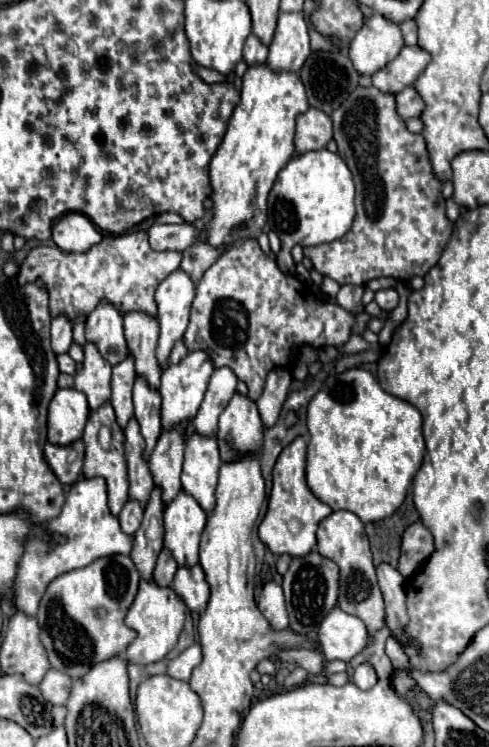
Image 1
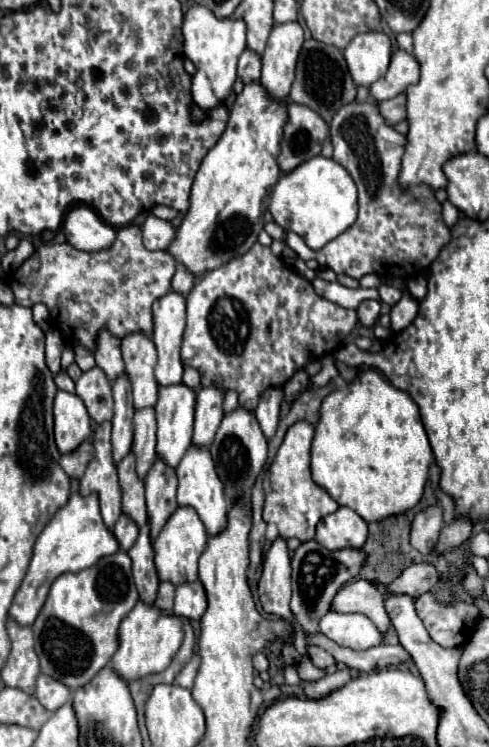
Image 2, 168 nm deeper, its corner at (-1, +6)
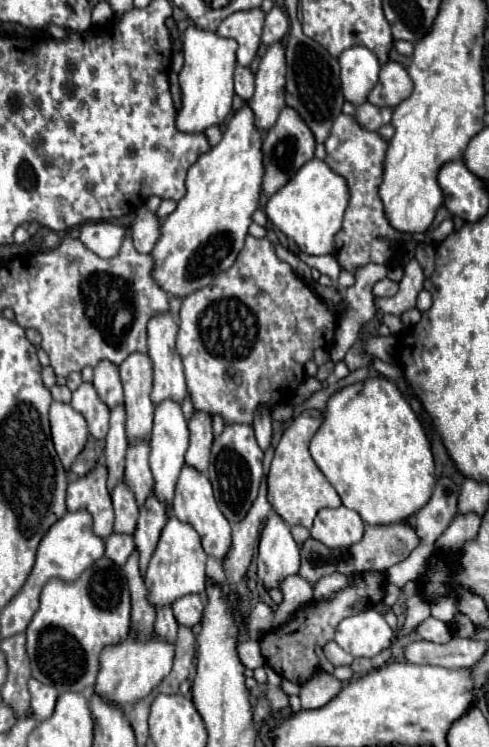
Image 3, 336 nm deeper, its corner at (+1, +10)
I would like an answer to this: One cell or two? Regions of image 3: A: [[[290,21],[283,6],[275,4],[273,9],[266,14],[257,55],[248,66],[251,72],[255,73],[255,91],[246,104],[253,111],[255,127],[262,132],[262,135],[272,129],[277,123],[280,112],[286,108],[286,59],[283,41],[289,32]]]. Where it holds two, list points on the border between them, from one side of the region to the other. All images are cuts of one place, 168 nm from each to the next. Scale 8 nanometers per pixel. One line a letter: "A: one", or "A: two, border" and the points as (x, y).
A: two, border (282, 42), (271, 45), (264, 52), (260, 58), (256, 73)

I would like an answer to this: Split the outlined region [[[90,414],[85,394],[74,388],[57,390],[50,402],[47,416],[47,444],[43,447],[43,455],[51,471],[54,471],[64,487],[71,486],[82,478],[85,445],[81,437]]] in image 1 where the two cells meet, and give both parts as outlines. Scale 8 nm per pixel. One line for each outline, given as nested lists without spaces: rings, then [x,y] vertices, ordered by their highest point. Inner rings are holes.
[[[74,388],[57,390],[48,408],[47,443],[73,445],[83,436],[90,414],[85,394]]]
[[[82,439],[73,445],[55,445],[47,443],[43,447],[47,463],[64,487],[71,486],[82,478],[85,445]]]

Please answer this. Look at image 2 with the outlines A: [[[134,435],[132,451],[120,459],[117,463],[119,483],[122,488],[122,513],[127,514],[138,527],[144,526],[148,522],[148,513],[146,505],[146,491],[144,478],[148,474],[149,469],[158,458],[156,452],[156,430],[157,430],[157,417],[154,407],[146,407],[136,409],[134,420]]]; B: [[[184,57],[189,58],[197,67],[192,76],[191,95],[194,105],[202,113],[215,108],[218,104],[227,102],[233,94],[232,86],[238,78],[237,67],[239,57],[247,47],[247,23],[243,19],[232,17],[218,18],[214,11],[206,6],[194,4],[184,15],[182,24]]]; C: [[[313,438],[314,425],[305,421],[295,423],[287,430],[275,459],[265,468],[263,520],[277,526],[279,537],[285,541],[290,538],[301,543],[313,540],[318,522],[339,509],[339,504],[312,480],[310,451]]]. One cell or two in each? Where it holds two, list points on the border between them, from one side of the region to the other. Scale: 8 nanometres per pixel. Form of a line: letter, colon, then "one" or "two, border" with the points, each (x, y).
A: two, border (132, 450), (135, 458), (136, 473), (143, 479)
B: one
C: one

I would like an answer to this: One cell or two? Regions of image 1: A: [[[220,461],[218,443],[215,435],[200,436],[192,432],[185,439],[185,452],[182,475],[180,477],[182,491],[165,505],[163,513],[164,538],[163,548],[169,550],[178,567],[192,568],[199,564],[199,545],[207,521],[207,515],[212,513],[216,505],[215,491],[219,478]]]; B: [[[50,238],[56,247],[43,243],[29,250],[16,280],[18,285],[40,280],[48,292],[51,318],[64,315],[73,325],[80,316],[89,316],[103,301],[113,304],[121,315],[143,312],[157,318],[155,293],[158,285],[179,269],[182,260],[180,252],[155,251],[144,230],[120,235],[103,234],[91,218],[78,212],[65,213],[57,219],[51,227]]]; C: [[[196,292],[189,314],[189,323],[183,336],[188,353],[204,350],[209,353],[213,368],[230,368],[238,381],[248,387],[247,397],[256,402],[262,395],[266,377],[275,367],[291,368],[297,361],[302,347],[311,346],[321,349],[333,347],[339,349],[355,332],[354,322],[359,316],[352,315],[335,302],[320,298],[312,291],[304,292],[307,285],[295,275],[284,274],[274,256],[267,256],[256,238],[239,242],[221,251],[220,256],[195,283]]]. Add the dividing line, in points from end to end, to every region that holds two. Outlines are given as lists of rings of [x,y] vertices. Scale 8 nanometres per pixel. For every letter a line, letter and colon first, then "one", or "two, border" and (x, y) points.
A: two, border (182, 491), (185, 491), (207, 514)
B: two, border (104, 234), (99, 242), (83, 252), (65, 251), (56, 247)
C: one

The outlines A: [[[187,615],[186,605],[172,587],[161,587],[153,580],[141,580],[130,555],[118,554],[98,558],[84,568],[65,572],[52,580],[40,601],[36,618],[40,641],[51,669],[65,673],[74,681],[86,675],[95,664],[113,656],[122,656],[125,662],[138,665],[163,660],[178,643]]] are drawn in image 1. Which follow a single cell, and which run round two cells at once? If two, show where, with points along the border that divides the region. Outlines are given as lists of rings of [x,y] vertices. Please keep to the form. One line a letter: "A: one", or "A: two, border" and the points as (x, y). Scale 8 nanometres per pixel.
A: two, border (140, 579), (135, 597), (124, 617), (124, 622), (135, 632), (135, 636), (122, 655)

